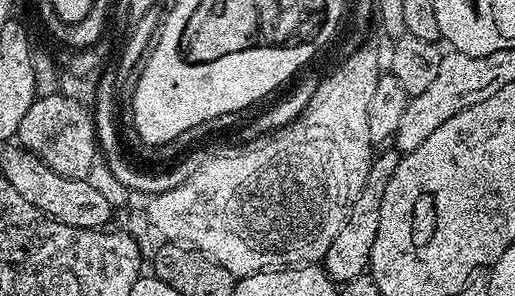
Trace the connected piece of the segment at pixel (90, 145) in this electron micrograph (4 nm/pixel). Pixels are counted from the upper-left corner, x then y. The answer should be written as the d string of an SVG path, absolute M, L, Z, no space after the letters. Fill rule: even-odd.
M66 93L37 97L30 104L16 133L19 145L37 154L54 172L67 178L87 179L92 166L98 162L98 143L93 111L85 103Z

